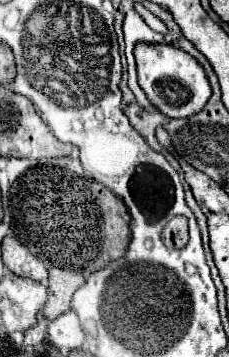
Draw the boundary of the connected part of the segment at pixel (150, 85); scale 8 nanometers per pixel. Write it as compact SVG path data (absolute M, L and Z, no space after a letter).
M141 42L135 48L135 60L137 60L139 86L147 94L149 102L161 114L169 118L189 118L203 110L203 106L211 96L211 86L205 76L205 70L199 66L199 62L193 56L171 44Z

